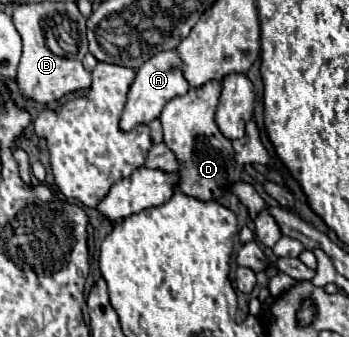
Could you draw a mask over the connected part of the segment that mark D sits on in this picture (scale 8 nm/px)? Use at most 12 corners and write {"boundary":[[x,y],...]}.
{"boundary":[[221,80],[161,112],[177,190],[217,200],[241,180],[215,124]]}

